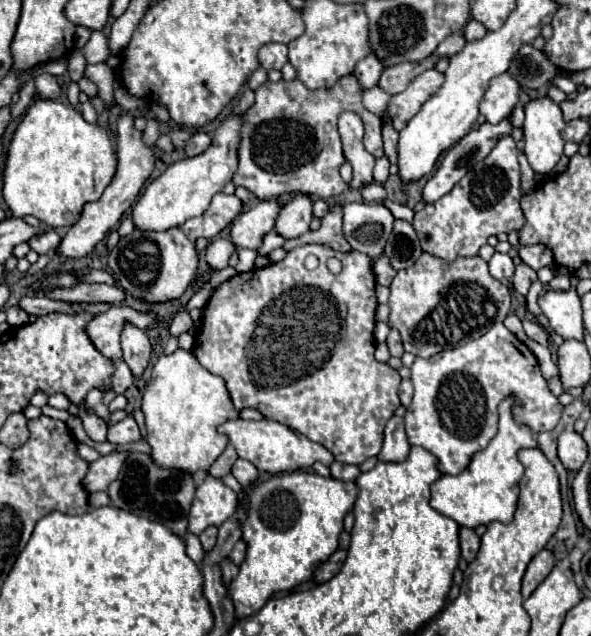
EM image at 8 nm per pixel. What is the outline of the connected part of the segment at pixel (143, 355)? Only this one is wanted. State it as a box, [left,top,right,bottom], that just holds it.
[121,324,151,378]

